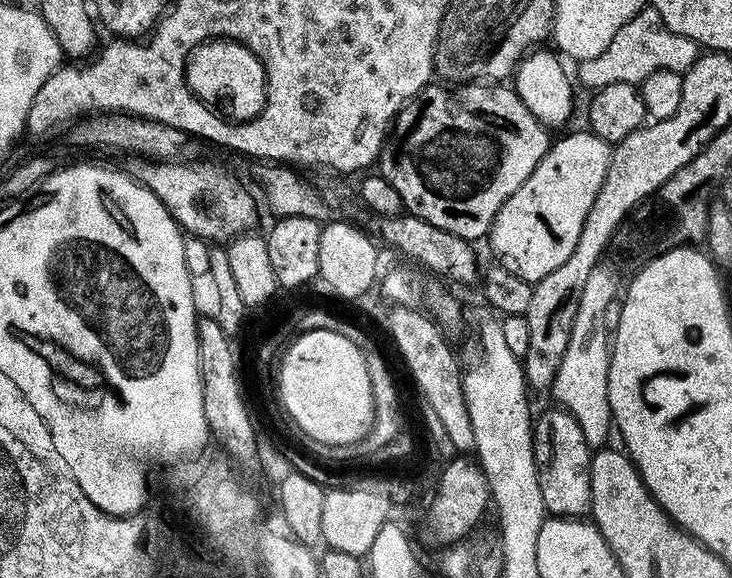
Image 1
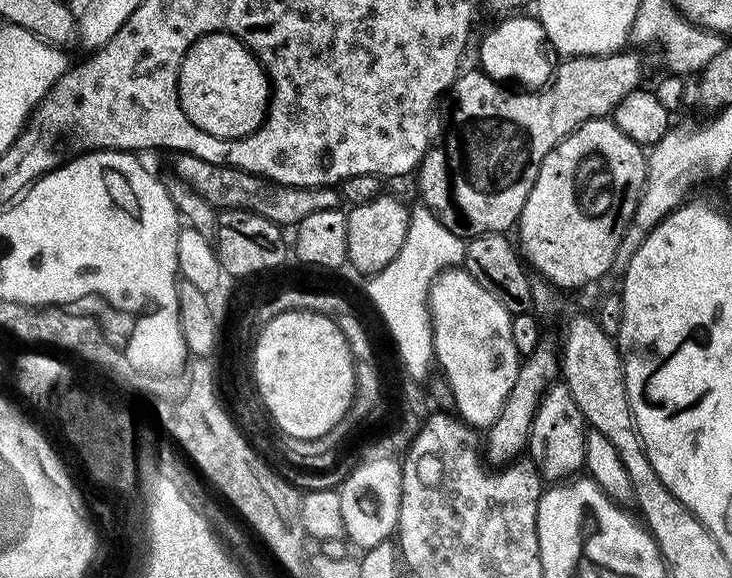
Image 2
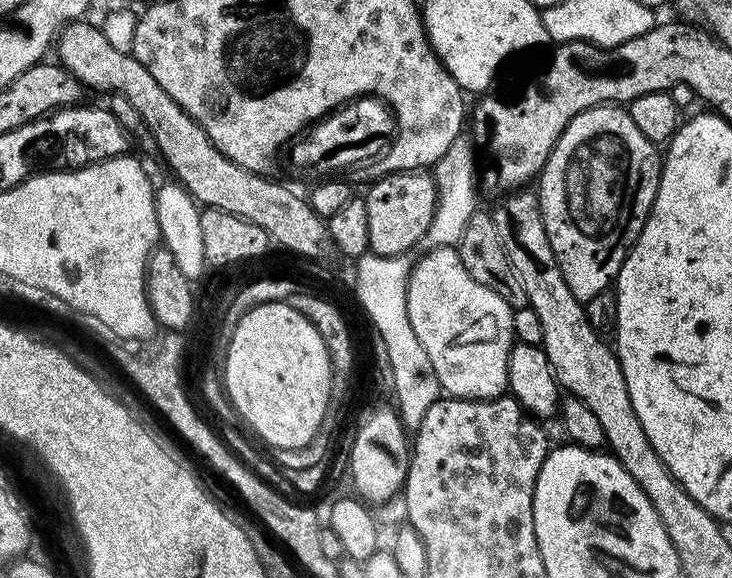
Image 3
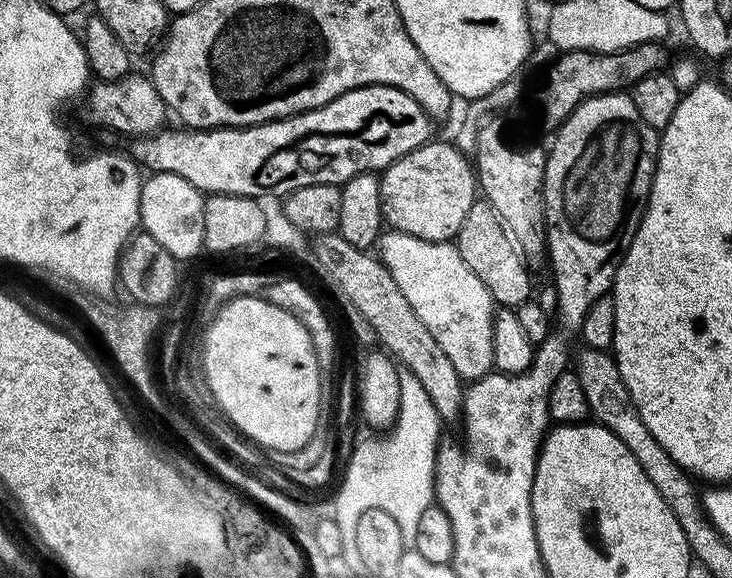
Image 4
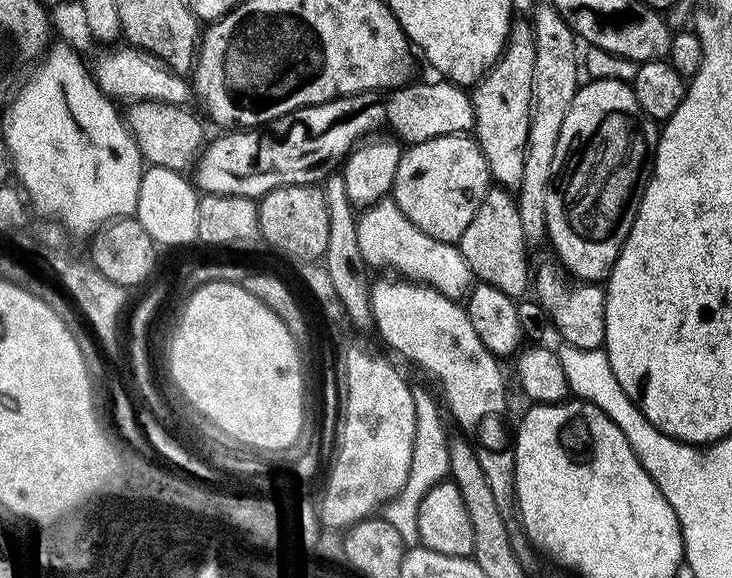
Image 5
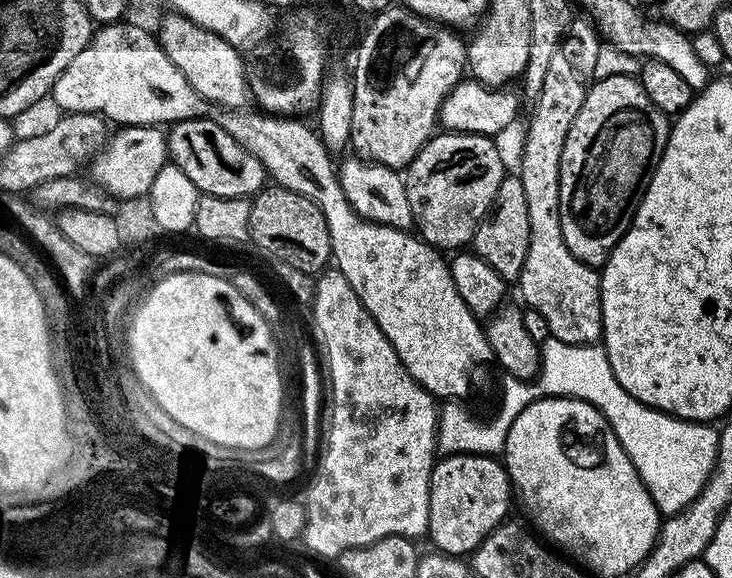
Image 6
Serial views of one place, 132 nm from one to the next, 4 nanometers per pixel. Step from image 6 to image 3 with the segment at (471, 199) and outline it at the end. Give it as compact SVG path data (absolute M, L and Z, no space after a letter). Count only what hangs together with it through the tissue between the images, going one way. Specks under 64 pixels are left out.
M427 171L414 172L389 172L388 175L379 177L376 185L366 195L368 206L368 221L370 222L370 238L368 247L377 256L403 256L411 253L412 247L419 240L423 241L428 234L428 228L432 225L432 216L436 208L436 184L433 177Z

